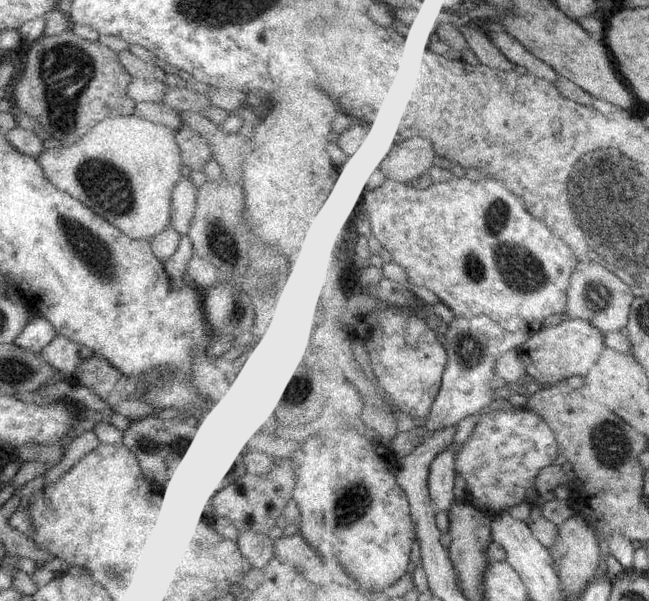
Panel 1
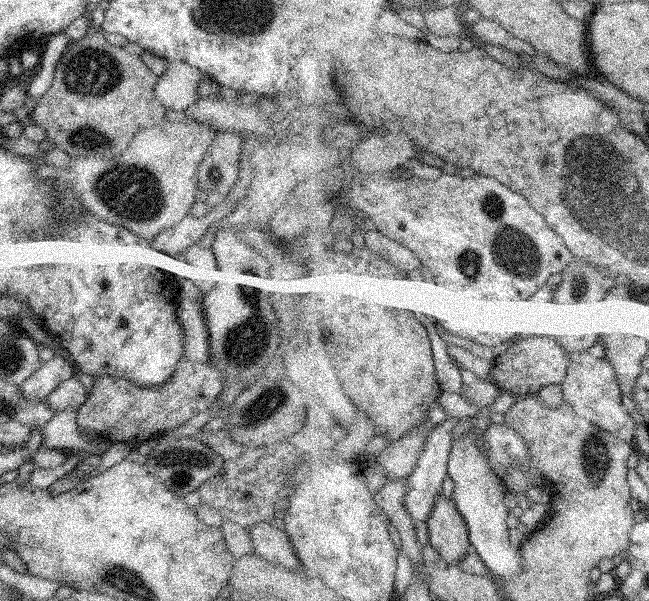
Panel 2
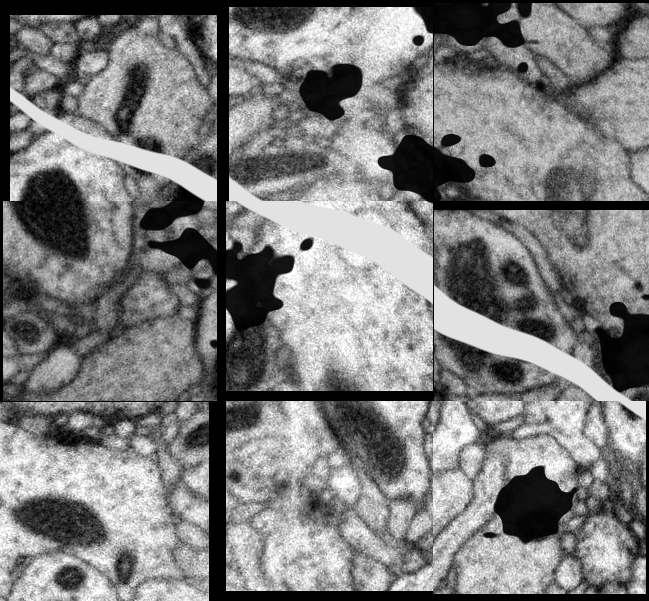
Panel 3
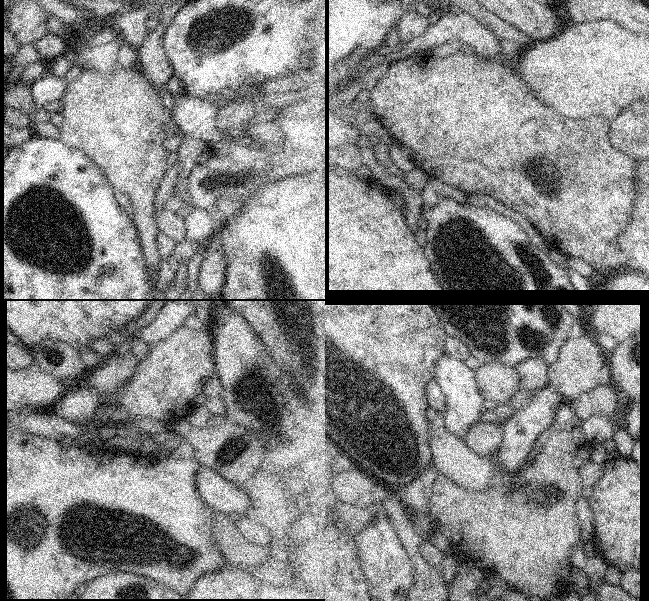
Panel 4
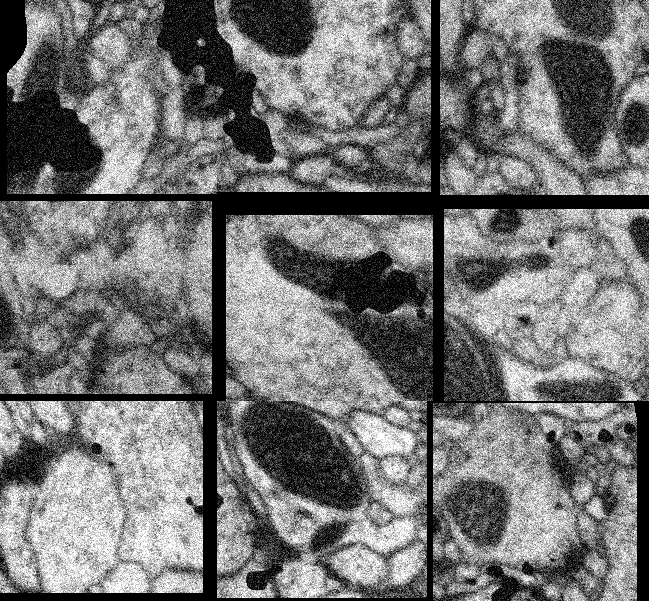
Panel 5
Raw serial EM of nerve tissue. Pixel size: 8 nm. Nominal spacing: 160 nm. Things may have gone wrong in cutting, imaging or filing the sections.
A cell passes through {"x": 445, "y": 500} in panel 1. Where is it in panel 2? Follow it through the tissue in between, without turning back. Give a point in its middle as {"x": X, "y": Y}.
{"x": 424, "y": 487}

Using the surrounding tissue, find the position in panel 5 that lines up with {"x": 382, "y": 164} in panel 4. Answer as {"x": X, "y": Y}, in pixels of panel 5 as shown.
{"x": 190, "y": 337}

